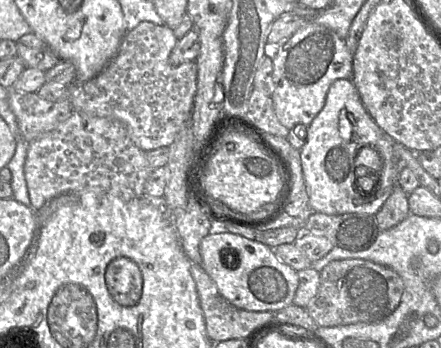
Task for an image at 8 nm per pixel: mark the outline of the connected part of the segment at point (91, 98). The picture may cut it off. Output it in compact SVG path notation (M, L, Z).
M141 22L132 30L127 31L120 43L116 55L109 61L106 67L100 73L98 73L93 79L85 83L79 83L77 86L73 87L71 91L72 110L84 113L89 116L110 117L118 119L126 125L133 143L144 152L148 152L160 147L168 147L170 144L173 143L178 132L181 130L185 122L187 122L189 117L191 116L194 97L197 90L197 66L195 61L187 61L177 66L173 66L169 63L170 53L175 47L177 41L178 39L173 34L172 29L165 25L158 26L151 22Z

